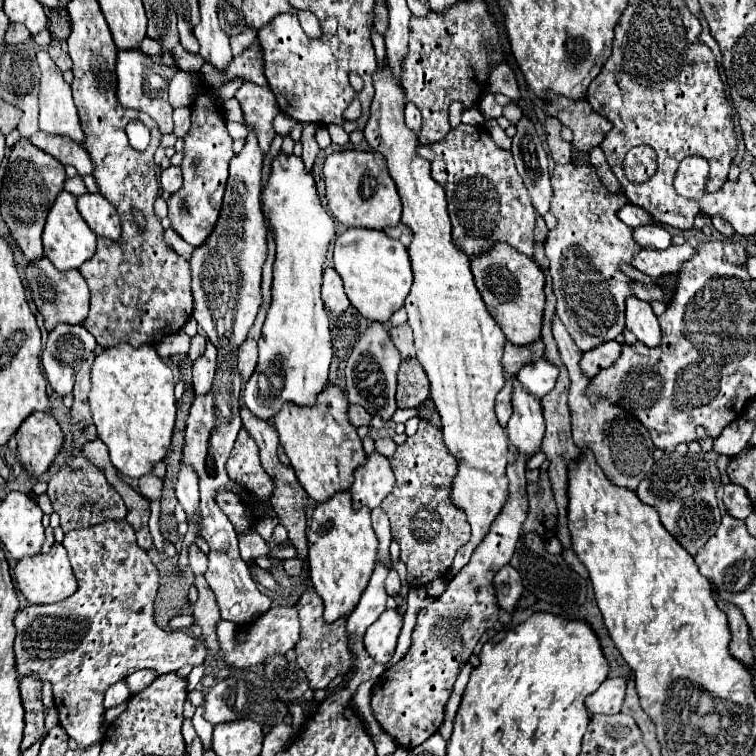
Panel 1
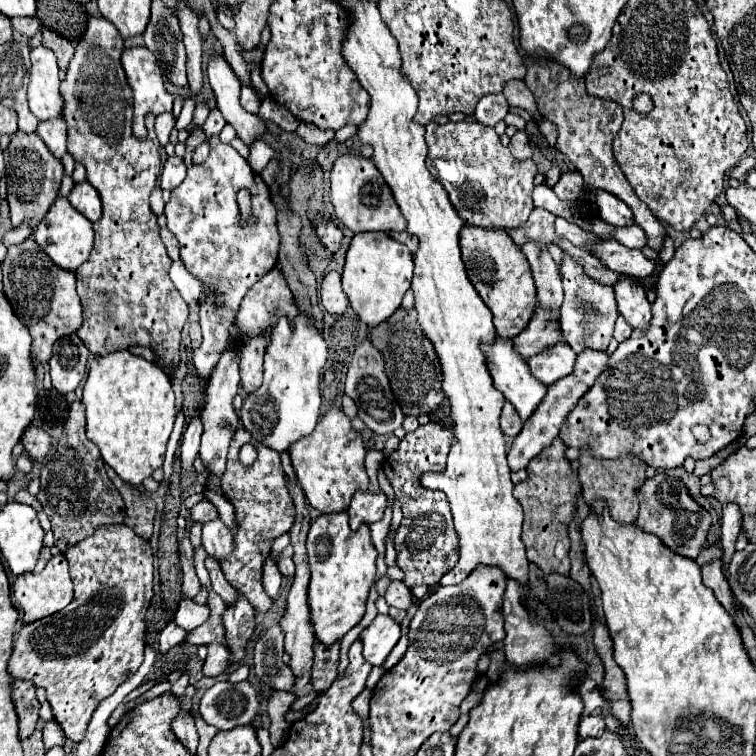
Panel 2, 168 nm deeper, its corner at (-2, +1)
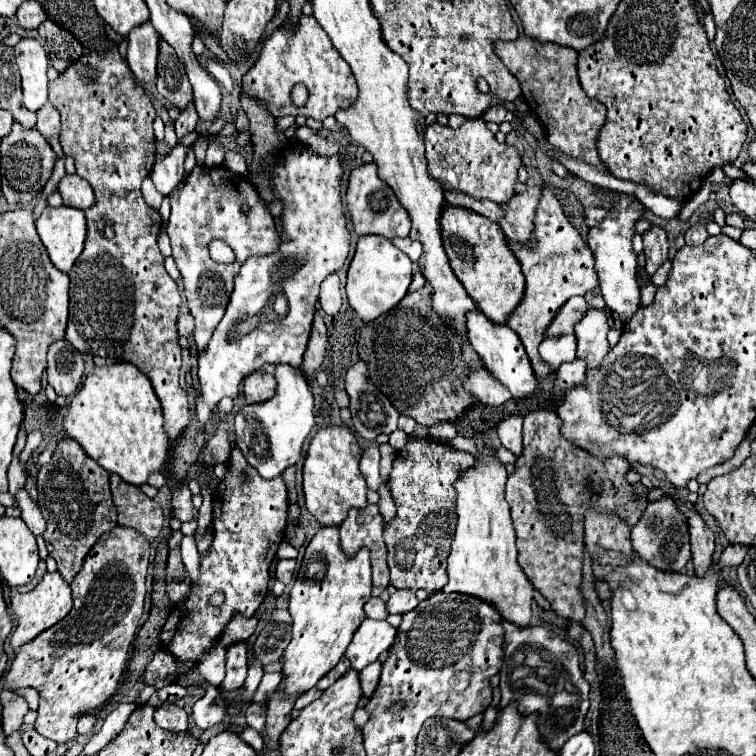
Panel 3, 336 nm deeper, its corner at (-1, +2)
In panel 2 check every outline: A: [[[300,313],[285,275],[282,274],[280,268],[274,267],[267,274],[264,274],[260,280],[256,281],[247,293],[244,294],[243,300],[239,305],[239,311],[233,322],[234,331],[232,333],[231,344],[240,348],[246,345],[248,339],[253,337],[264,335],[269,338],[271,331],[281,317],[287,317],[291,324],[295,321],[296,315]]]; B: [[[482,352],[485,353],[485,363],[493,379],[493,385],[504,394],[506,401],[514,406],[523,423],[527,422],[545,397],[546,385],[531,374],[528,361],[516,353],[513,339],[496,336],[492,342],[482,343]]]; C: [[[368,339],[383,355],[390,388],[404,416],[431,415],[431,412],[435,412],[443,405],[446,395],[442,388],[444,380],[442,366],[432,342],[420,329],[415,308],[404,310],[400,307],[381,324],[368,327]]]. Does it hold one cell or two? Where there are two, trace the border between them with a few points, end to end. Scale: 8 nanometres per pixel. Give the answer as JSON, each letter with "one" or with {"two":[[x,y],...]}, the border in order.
{"A":"one","B":"one","C":"one"}

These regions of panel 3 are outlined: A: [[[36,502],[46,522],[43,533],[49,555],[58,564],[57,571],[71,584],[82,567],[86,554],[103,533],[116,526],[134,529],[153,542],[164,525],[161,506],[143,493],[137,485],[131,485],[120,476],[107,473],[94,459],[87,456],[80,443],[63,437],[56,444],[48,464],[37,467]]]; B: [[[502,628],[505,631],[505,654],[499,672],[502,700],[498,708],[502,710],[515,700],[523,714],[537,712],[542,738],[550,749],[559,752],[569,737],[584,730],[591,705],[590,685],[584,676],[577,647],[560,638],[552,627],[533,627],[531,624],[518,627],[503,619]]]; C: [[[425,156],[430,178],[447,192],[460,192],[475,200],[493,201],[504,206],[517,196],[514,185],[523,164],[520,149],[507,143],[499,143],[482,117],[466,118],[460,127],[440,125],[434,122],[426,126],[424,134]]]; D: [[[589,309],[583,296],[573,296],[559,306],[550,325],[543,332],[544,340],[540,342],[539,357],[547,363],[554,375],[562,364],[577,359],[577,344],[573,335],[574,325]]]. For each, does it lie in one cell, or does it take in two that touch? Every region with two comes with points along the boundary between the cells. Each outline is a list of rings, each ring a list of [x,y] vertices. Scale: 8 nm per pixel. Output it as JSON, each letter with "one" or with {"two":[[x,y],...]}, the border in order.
{"A":{"two":[[111,474],[108,478],[108,483],[112,502],[117,510],[117,525]]},"B":"one","C":"one","D":{"two":[[572,333],[558,335],[544,338]]}}

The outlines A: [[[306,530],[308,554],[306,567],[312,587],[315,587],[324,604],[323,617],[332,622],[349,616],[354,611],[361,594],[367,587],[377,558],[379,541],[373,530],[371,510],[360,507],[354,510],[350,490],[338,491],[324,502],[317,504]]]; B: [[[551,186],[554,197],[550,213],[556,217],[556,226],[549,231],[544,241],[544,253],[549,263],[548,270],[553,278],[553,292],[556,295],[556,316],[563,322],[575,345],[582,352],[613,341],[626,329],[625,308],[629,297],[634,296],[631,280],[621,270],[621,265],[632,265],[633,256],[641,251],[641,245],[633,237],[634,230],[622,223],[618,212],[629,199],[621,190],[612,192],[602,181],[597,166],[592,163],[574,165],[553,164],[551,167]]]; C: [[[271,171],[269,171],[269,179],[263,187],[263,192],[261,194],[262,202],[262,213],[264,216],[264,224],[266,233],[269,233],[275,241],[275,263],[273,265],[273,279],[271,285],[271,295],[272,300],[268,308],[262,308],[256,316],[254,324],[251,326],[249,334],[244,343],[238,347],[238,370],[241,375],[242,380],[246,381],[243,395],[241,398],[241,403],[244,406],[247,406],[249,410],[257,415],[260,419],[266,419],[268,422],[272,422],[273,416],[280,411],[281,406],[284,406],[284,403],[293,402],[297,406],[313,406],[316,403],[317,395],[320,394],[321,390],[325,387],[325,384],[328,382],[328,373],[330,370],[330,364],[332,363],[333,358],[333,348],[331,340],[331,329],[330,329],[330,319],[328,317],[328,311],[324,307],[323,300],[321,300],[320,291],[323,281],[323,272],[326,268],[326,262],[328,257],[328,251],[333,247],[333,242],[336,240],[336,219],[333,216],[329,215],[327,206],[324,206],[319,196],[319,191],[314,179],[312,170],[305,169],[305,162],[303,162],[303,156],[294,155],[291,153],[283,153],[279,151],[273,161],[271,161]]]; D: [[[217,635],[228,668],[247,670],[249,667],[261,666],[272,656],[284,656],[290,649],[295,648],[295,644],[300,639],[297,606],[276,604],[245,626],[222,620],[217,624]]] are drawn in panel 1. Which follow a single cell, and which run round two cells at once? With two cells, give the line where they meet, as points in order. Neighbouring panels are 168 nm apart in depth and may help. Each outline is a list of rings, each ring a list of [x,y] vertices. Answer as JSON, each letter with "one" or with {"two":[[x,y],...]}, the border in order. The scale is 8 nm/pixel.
{"A":"one","B":"one","C":{"two":[[266,308],[261,325],[261,334],[257,341],[257,359],[253,372],[246,381]]},"D":"one"}

